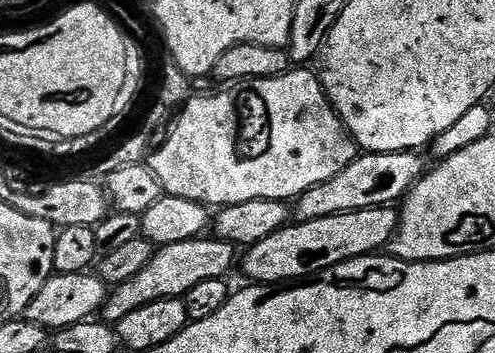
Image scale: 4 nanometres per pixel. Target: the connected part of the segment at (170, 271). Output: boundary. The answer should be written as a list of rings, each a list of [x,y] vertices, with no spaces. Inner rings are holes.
[[[198,238],[187,242],[163,244],[156,249],[151,262],[135,278],[116,285],[108,293],[103,309],[105,323],[117,325],[127,314],[140,310],[151,302],[167,298],[183,298],[198,282],[207,282],[207,278],[225,278],[233,268],[233,259],[239,256],[238,249],[225,240],[216,238]],[[210,239],[210,240],[209,240]]]

